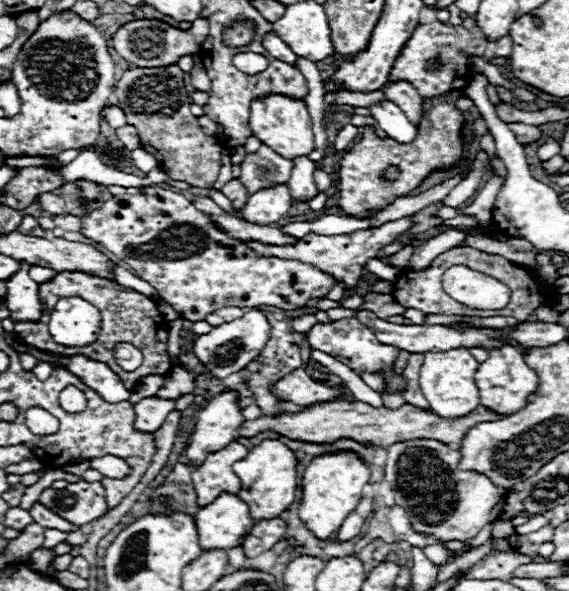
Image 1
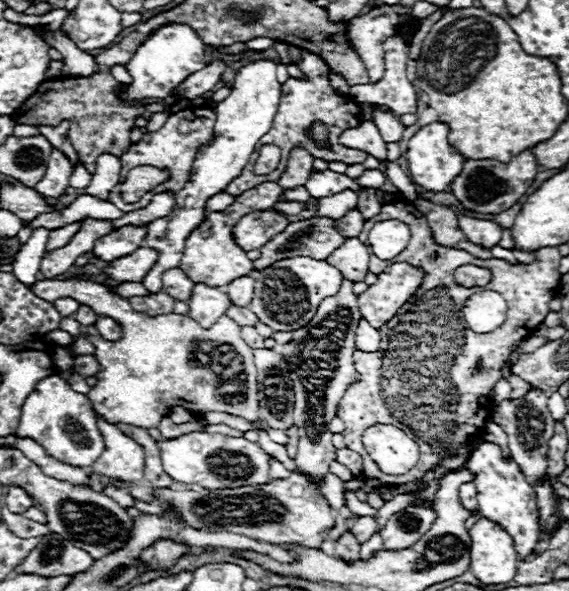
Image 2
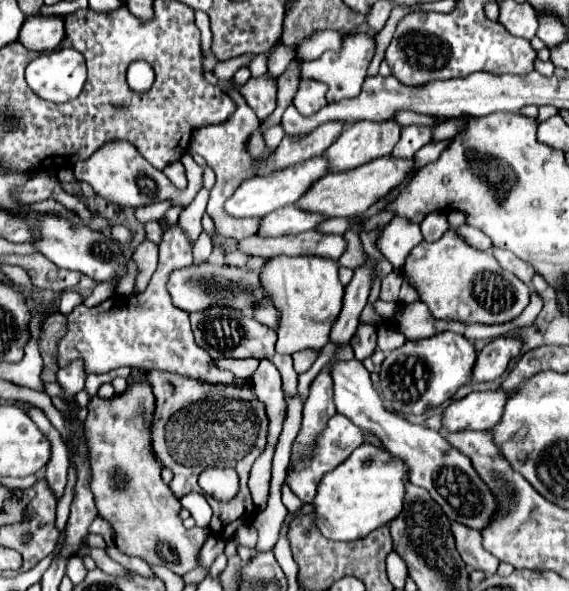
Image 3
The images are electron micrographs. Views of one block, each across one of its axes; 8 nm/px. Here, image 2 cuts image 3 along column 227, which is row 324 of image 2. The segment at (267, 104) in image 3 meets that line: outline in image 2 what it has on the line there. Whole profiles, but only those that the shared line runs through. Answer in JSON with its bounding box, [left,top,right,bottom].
[76,306,96,326]

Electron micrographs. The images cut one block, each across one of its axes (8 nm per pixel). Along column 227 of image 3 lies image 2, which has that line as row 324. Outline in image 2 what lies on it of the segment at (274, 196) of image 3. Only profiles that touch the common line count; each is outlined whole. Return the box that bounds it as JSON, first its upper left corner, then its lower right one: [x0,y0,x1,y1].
[188,284,232,328]

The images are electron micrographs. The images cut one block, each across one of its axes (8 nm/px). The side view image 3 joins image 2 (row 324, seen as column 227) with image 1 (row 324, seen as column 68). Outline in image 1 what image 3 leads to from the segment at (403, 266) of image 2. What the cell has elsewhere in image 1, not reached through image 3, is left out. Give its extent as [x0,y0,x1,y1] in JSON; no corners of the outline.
[306,318,398,372]

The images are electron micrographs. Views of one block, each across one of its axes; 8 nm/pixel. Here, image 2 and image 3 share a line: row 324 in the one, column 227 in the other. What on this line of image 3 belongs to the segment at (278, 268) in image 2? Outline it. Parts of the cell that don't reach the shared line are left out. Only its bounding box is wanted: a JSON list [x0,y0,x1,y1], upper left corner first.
[168,262,266,312]

